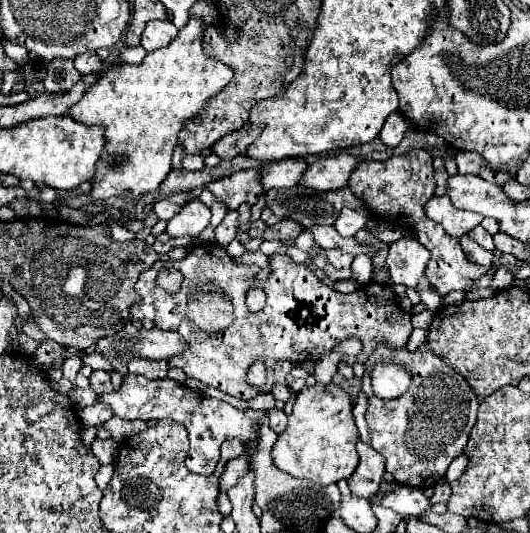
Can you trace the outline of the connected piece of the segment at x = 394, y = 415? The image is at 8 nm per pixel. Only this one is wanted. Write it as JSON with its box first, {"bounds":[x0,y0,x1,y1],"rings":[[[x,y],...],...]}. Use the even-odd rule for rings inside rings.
{"bounds":[363,344,479,488],"rings":[[[382,344],[371,355],[371,360],[365,364],[363,392],[369,396],[369,408],[367,408],[365,418],[369,424],[369,432],[371,432],[371,446],[385,458],[387,472],[391,472],[399,484],[407,484],[407,486],[415,486],[415,488],[433,488],[435,484],[439,484],[443,480],[451,460],[465,448],[471,428],[477,420],[479,400],[477,400],[475,392],[471,390],[471,386],[467,384],[467,380],[433,352],[427,352],[427,350],[409,352],[407,348],[391,350],[387,345]],[[377,360],[401,364],[407,368],[407,372],[411,374],[411,386],[403,396],[393,398],[393,400],[383,400],[375,394],[369,394],[373,388],[371,386],[371,370],[375,368]]]}

